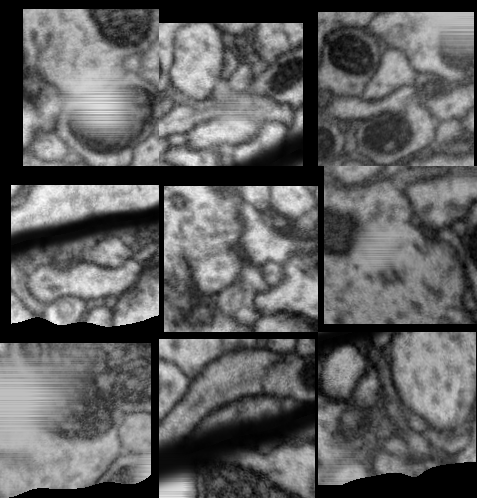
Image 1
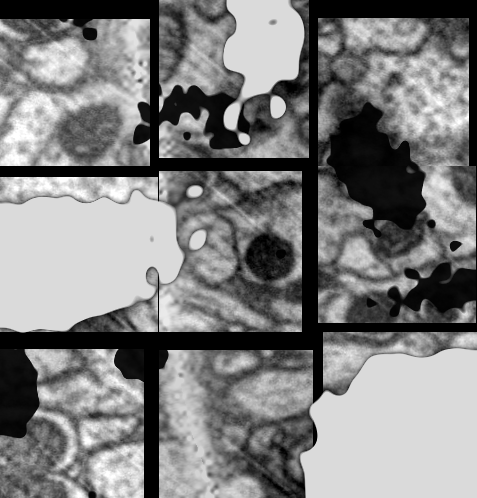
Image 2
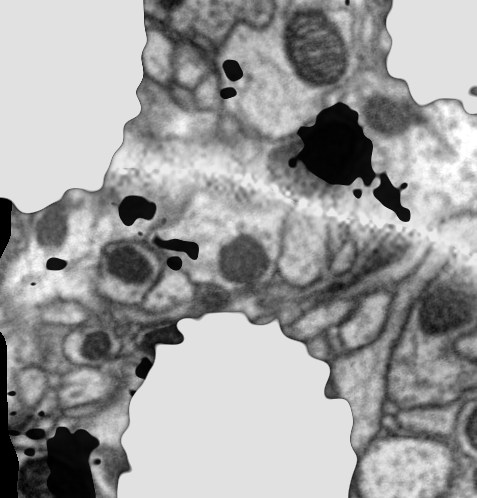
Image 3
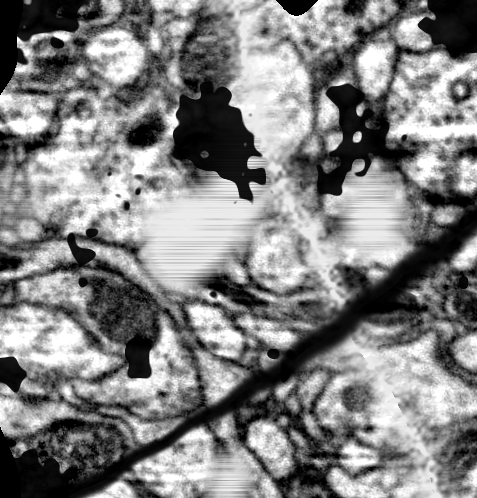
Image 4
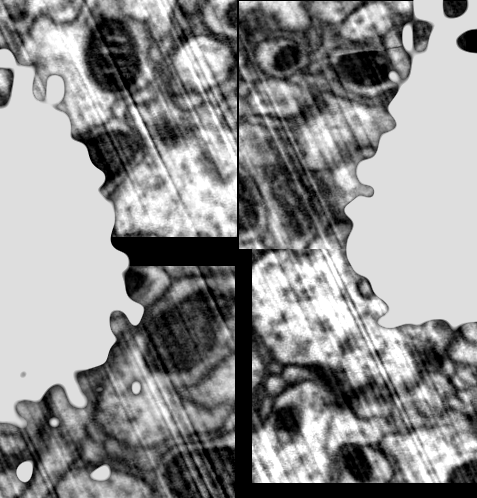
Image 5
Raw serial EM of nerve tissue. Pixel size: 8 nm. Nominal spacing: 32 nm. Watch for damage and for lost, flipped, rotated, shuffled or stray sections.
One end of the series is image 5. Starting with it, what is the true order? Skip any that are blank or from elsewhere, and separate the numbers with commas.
5, 4, 3, 1, 2

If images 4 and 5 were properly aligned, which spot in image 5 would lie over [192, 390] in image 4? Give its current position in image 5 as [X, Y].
[104, 411]

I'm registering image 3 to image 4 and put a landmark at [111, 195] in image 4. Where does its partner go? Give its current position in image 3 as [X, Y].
[427, 174]

